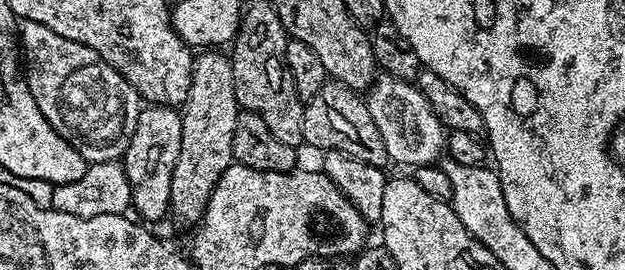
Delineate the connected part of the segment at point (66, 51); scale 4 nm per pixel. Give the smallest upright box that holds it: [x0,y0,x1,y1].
[19,21,143,163]

